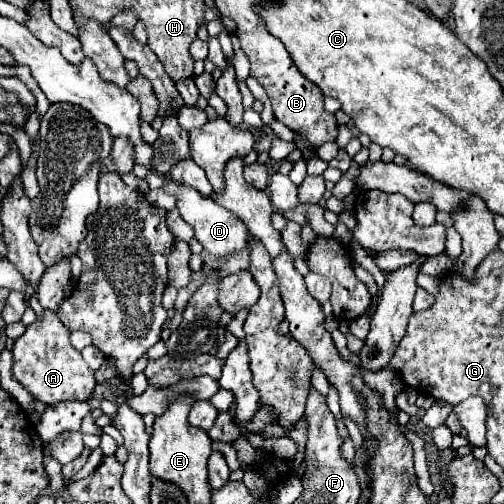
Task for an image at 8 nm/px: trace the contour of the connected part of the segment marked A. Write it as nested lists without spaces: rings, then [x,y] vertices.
[[[53,311],[27,327],[27,331],[13,345],[13,377],[43,403],[61,401],[89,401],[95,389],[95,375],[83,361],[81,353],[69,343],[69,331]]]

